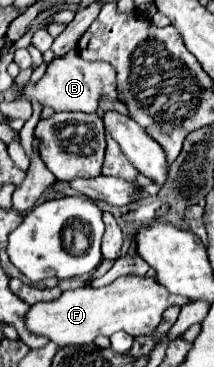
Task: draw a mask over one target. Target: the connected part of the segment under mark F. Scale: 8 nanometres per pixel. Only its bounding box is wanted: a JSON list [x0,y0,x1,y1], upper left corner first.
[26,274,190,346]

